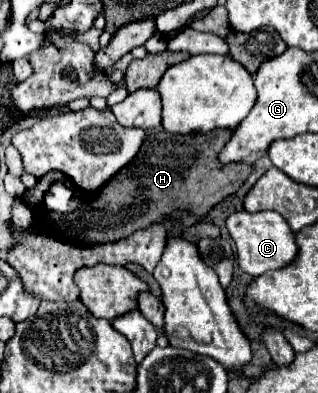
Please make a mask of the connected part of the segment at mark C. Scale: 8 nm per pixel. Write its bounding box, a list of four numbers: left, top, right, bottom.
[226,210,298,278]

